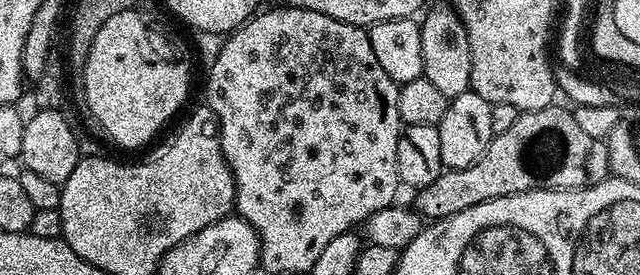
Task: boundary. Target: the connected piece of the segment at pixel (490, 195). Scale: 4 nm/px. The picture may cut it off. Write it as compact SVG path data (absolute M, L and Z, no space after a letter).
M555 104L545 106L542 110L527 110L519 113L516 124L512 124L508 132L494 135L484 156L480 156L476 164L459 170L443 169L442 174L436 176L432 185L421 187L417 191L417 212L426 220L441 220L456 212L464 212L464 208L472 208L476 204L484 204L488 200L496 200L520 192L580 190L583 186L595 186L598 182L606 181L610 174L610 157L606 151L605 141L588 136L588 132L583 132L580 124L576 124L573 113L569 109L561 110L560 106Z

